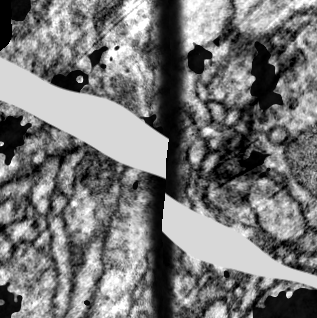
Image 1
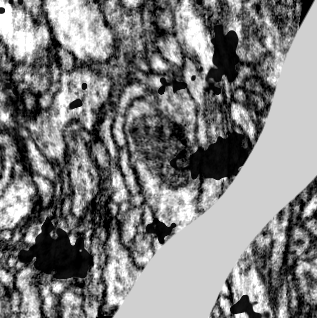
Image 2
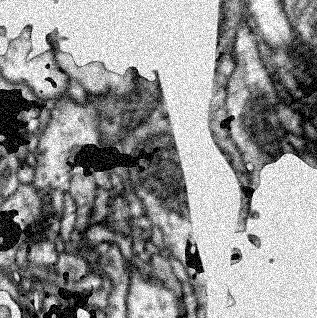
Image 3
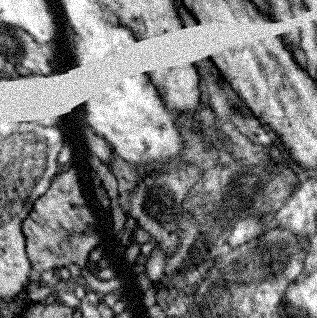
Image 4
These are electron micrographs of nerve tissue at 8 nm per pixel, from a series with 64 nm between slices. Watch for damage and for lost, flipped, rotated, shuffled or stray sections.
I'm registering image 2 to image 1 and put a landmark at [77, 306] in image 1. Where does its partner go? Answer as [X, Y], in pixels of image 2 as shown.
[273, 299]

